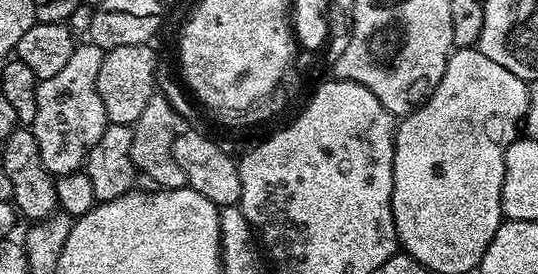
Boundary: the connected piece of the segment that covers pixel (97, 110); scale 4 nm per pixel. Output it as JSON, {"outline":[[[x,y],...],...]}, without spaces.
{"outline":[[[90,40],[83,44],[77,44],[70,60],[50,79],[42,79],[36,87],[38,96],[38,112],[34,116],[30,127],[32,134],[38,140],[38,152],[42,152],[42,164],[52,175],[77,173],[87,163],[90,148],[102,136],[105,126],[109,125],[106,116],[106,108],[102,108],[102,96],[98,92],[98,68],[102,68],[102,62],[106,51],[98,48]]]}

